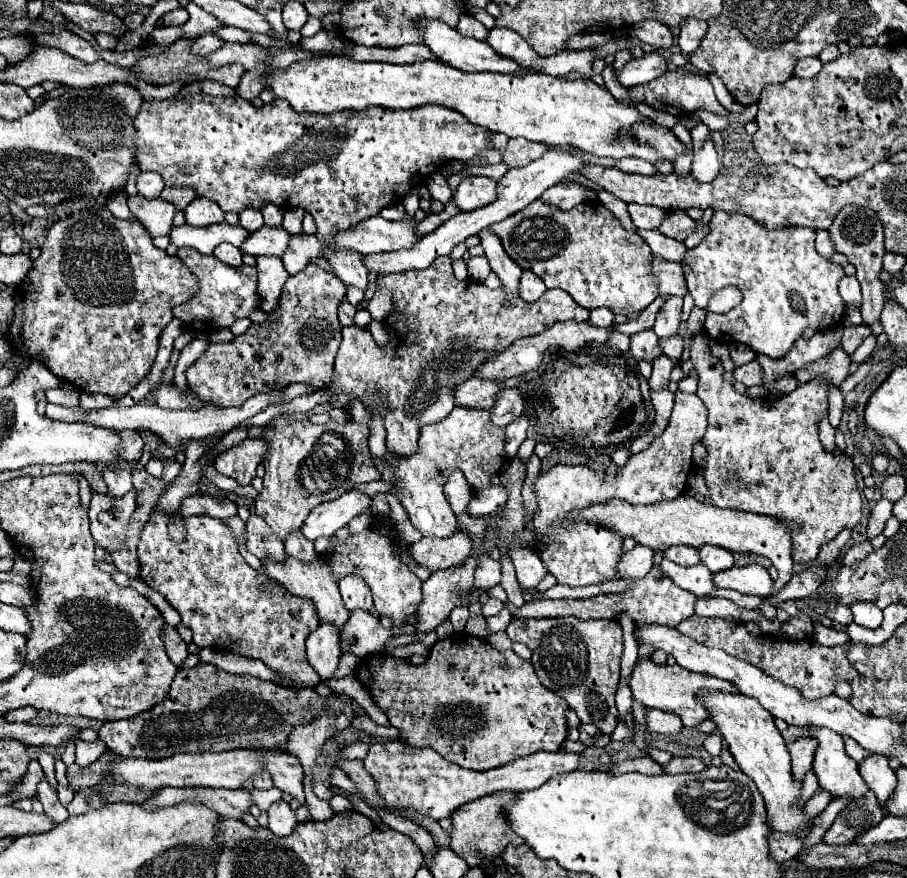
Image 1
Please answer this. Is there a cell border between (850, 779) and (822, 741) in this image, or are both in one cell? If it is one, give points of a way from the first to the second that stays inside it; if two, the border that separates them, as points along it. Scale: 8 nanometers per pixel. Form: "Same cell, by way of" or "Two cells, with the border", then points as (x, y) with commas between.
Same cell, by way of (833, 762)

